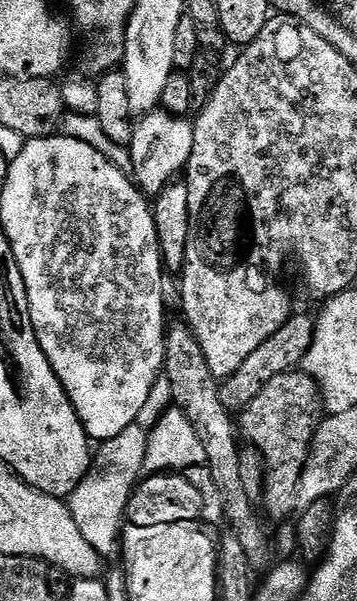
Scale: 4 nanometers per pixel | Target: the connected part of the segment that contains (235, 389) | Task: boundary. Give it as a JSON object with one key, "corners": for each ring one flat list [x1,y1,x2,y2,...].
{"corners":[[294,312,290,315,287,323,283,323,283,327,279,327,279,331,275,331,275,335,267,339,267,343,262,343,244,361,243,367,235,371,235,375,224,378,220,382,219,399,223,399,223,407,227,407,234,415,240,415,251,403,251,399,255,399,255,395,259,395,259,391,263,391,263,387,267,387,267,383,275,379,275,375,296,370,304,362,307,351,311,347,316,326,316,320,305,313]]}

